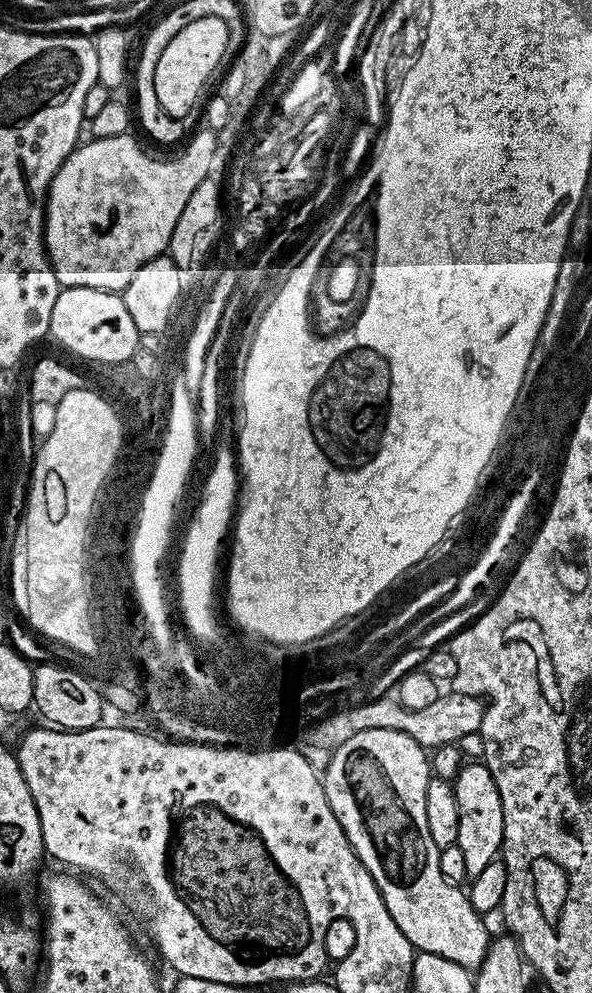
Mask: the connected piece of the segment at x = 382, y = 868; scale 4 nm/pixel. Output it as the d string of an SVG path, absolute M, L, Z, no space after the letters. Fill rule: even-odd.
M362 730L343 737L339 743L336 753L333 751L329 755L328 763L322 772L324 793L330 802L330 810L334 810L350 846L356 852L356 857L360 859L362 866L366 866L366 870L372 876L372 881L376 884L376 889L385 900L386 910L394 918L395 925L398 926L399 930L402 930L402 934L406 936L417 953L438 954L442 958L469 970L479 968L480 963L486 958L490 943L488 928L484 925L485 917L474 910L474 906L468 901L468 892L463 887L451 884L442 874L442 866L440 865L441 848L434 846L434 838L430 838L430 829L426 822L426 786L430 779L429 753L418 742L414 742L414 738L410 738L410 734L402 734L398 730Z

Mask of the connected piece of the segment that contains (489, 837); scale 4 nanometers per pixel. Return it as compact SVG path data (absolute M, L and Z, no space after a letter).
M465 763L454 779L456 801L458 802L458 838L456 843L466 861L466 877L482 874L492 860L501 855L504 846L504 819L502 798L487 764Z

